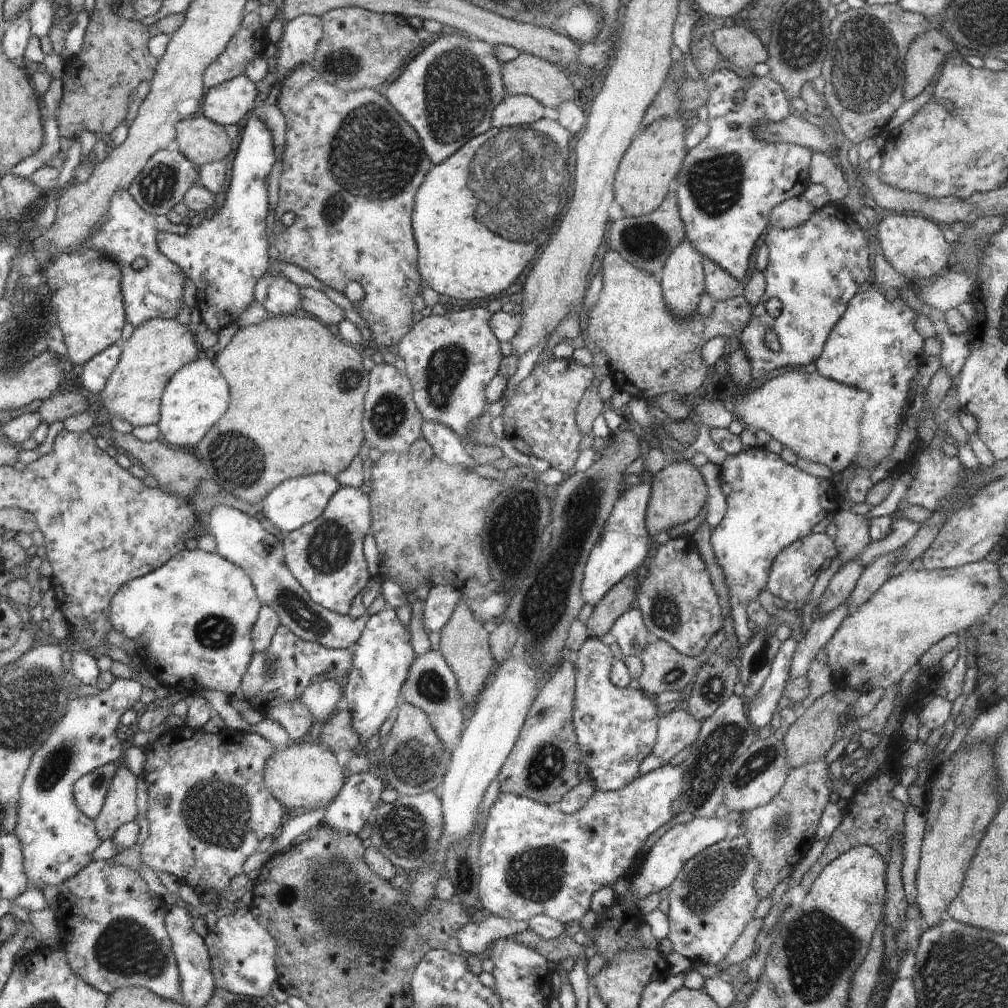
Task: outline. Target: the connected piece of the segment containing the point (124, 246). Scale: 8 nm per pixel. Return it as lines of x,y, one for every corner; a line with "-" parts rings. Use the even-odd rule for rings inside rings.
122,189
116,191
111,198
107,221
84,244
84,248
99,250
121,266
121,291
126,322
134,328
153,318
176,319
178,310
183,307
185,272
162,254
157,245
158,233
185,237
189,228
187,225
173,224
167,215
147,213
126,189

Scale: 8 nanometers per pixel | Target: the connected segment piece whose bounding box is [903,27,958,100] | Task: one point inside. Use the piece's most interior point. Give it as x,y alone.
924,58

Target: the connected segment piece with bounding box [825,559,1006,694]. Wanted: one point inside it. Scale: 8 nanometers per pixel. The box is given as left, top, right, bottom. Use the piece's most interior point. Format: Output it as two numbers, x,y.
873,648

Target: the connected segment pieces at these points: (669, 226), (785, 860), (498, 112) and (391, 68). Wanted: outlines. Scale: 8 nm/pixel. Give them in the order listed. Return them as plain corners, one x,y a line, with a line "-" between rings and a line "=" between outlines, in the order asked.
674,188
654,212
611,222
608,225
606,239
611,249
621,254
623,259
658,279
672,251
685,239
685,228
679,215
=
825,758
792,768
785,785
771,803
744,813
746,833
753,857
759,864
759,872
755,878
757,895
762,899
771,894
775,886
786,878
792,870
808,854
816,841
822,813
830,800
836,796
844,797
850,790
848,779
842,778
833,785
828,785
829,766
=
509,95
495,106
491,123
497,129
530,126
550,114
547,107
530,95
=
340,7
321,17
323,35
310,64
331,85
344,92
374,89
386,82
421,40
416,30
400,15
375,13
360,7

